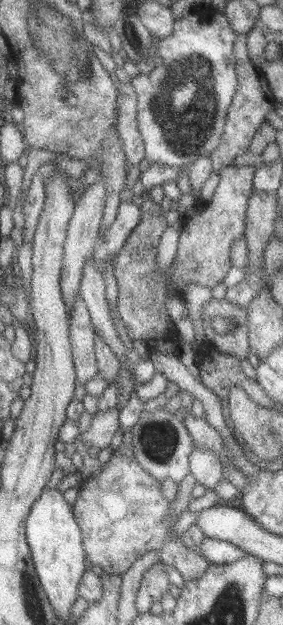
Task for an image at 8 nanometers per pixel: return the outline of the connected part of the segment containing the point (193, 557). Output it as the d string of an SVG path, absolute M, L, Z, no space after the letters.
M121 443L112 452L110 460L102 465L100 474L94 478L82 480L77 491L76 500L72 503L72 513L74 514L77 526L81 533L81 544L85 559L91 565L98 565L107 574L120 576L124 573L137 557L145 551L155 551L158 562L163 565L174 567L181 575L182 579L196 579L209 566L205 557L202 557L192 548L186 548L180 540L180 536L169 536L172 524L176 517L170 517L167 512L172 512L170 502L162 497L159 483L148 475L137 463L133 454L133 447L129 444Z

